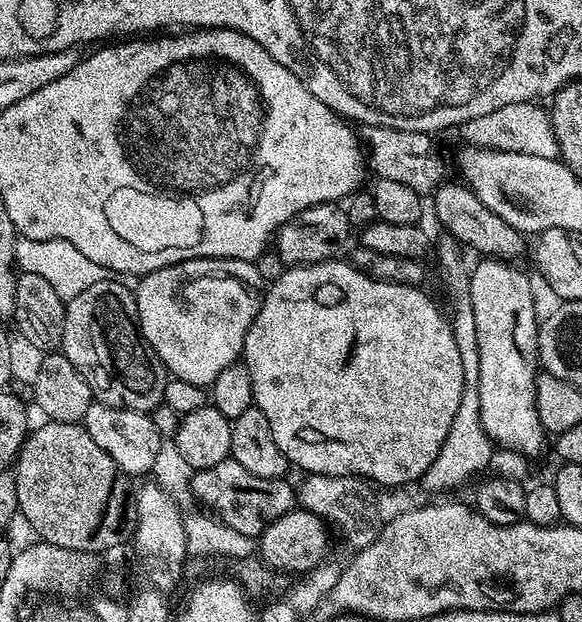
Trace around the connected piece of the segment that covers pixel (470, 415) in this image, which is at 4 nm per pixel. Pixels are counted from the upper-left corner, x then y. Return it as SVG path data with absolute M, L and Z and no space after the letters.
M443 233L442 239L437 239L436 250L438 246L438 262L442 265L442 278L446 281L446 290L450 293L450 302L454 305L454 314L452 313L452 325L454 328L454 339L456 348L460 348L460 360L464 364L464 392L460 400L460 408L456 408L456 420L452 420L452 428L448 428L448 436L444 440L444 445L437 453L436 460L432 462L429 468L427 479L436 482L437 486L446 490L454 488L466 481L470 476L481 472L487 467L491 454L495 451L495 443L484 432L484 424L480 420L480 396L478 395L478 369L480 368L480 356L478 355L478 345L476 344L476 320L472 312L472 300L470 299L470 270L468 266L462 263L463 247L453 238L452 235Z

